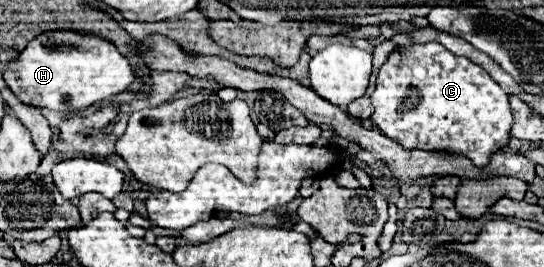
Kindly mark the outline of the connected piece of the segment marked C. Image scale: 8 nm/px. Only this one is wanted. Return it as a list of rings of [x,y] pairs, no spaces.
[[[438,42],[396,46],[378,72],[376,90],[372,92],[370,100],[374,106],[370,116],[372,122],[382,134],[398,140],[404,148],[458,152],[468,156],[476,166],[486,166],[490,154],[508,144],[514,122],[508,106],[508,94],[490,78],[490,74],[468,58],[448,52]]]

